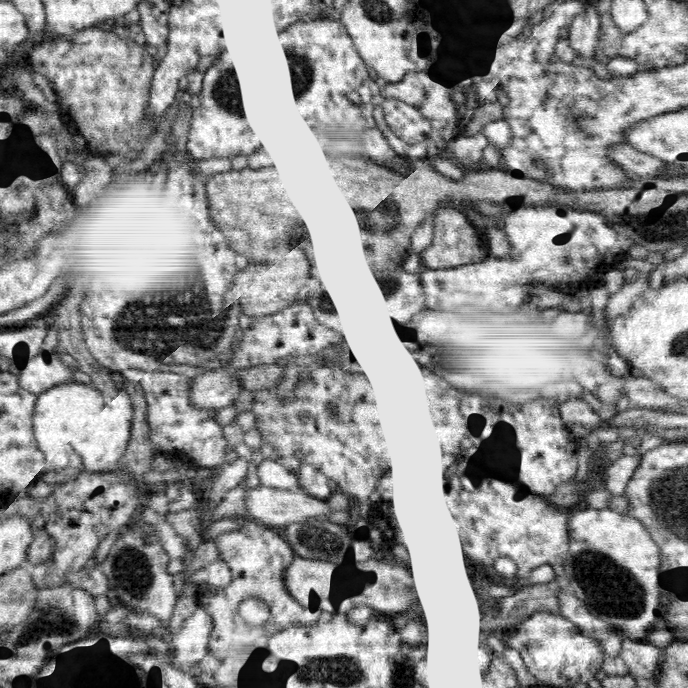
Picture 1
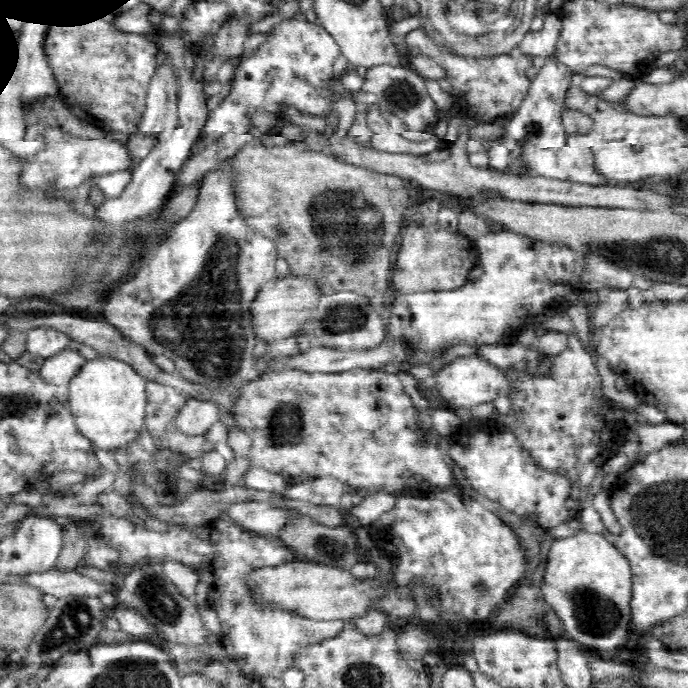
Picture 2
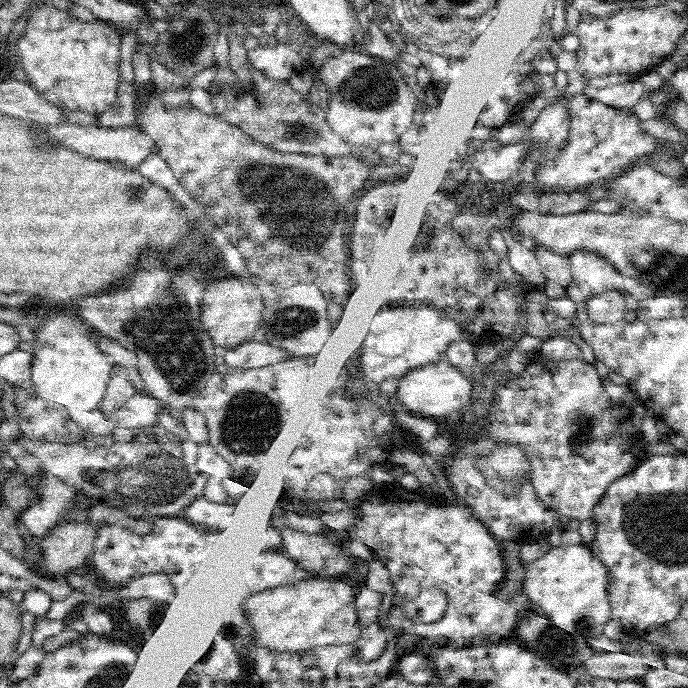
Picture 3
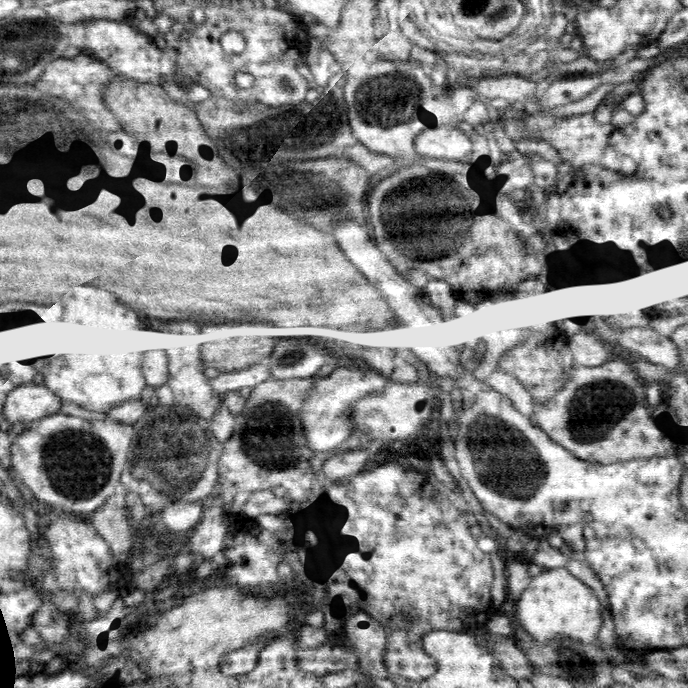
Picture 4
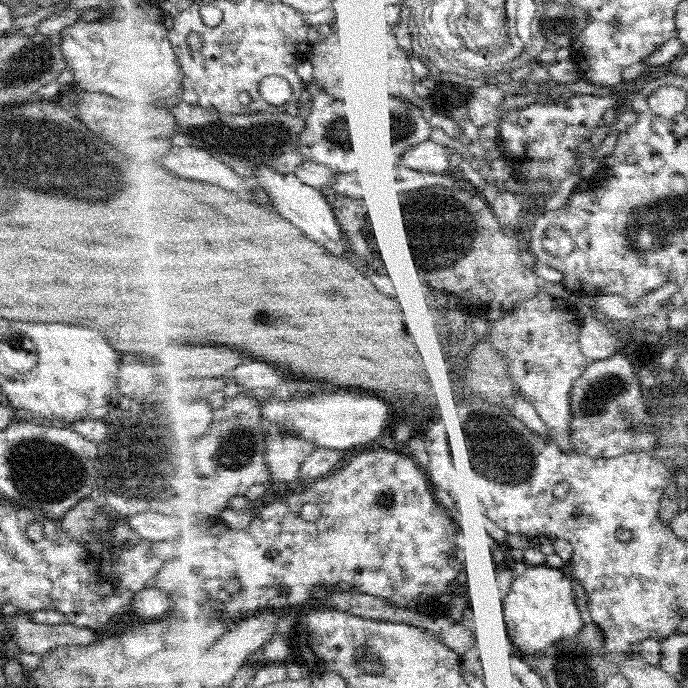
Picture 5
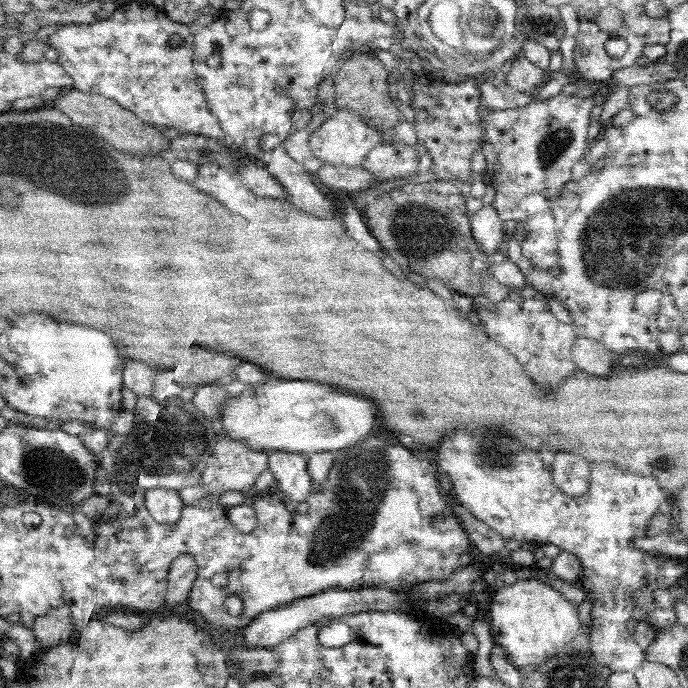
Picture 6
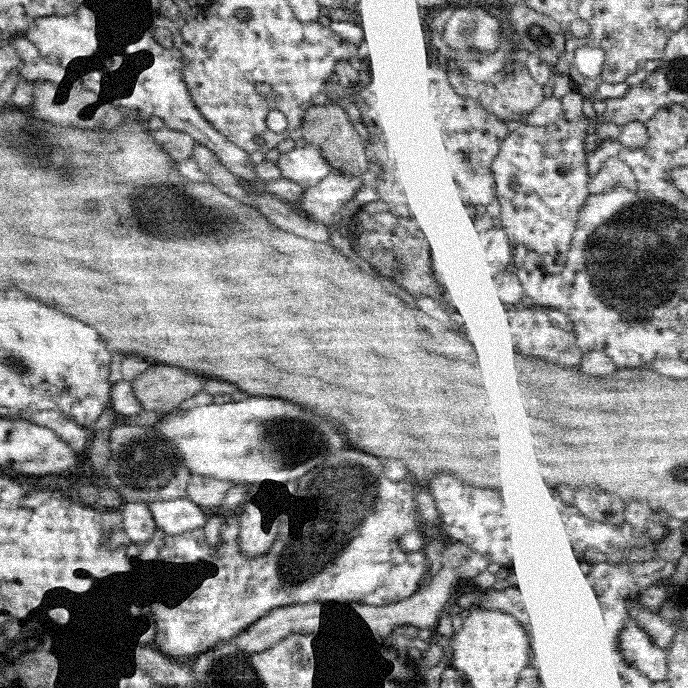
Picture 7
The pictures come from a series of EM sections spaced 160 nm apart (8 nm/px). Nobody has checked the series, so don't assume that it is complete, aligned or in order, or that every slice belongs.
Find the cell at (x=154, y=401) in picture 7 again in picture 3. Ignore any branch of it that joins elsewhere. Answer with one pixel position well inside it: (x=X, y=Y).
(x=231, y=311)

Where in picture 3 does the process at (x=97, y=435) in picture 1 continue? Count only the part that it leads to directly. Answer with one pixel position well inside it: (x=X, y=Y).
(x=71, y=375)

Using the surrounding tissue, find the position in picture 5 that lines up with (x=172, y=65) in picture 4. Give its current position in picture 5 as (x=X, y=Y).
(x=165, y=65)

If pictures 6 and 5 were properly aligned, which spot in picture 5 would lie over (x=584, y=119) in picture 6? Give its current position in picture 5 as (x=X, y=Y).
(x=590, y=122)

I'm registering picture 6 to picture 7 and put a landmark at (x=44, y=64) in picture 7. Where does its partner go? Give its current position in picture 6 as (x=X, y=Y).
(x=51, y=74)

